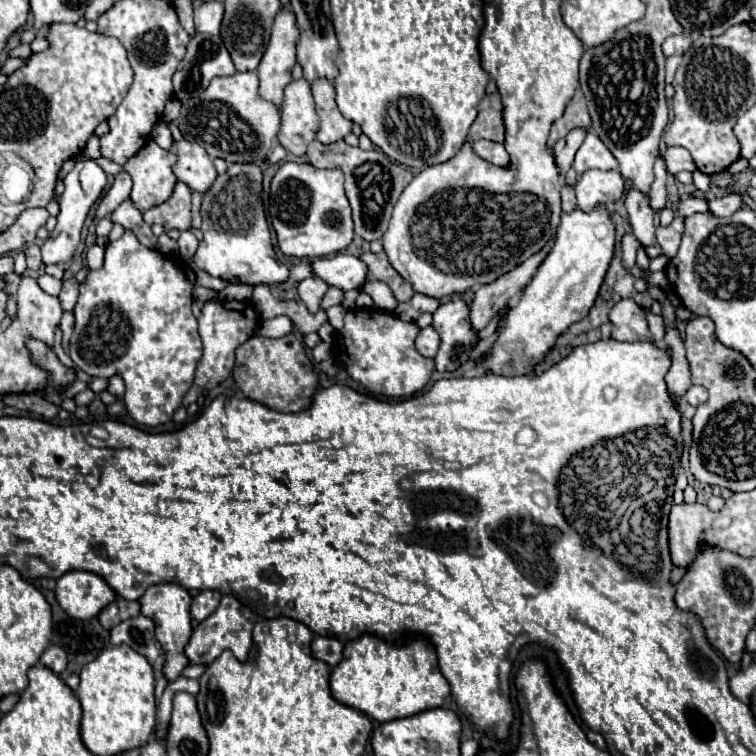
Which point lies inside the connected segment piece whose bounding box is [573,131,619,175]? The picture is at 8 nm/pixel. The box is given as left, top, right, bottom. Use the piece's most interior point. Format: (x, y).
(592, 154)

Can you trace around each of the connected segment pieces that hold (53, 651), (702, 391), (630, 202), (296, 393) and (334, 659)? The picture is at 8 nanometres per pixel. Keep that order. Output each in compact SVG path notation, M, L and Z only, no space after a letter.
M49 645L47 651L41 655L41 661L39 663L59 675L67 667L67 655L65 655L65 651L59 645Z
M693 385L693 387L687 391L685 401L691 403L691 405L695 405L695 407L701 405L701 403L705 403L705 401L707 401L707 389L701 387L701 385Z
M631 189L625 195L625 205L629 211L629 223L633 229L635 239L643 245L655 245L655 225L653 225L653 211L649 207L649 197L647 195L639 195L639 191Z
M285 335L279 339L251 337L237 351L233 377L247 399L281 413L307 409L313 393L317 391L317 373L313 369L313 361L309 359L303 341L297 335Z
M317 635L311 643L311 651L313 651L313 657L325 661L327 665L337 665L343 657L343 643L333 639L333 637L321 637Z

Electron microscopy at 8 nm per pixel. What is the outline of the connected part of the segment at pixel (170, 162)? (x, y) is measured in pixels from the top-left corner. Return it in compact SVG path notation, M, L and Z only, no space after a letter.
M149 141L143 151L129 159L125 171L133 179L131 201L141 211L161 205L171 197L177 183L177 177L173 173L175 163L175 151L165 151L155 141Z

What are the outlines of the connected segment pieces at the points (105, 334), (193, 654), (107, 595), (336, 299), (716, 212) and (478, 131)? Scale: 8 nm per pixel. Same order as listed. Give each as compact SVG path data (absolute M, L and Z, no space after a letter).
M125 231L121 239L107 245L105 265L97 271L89 271L87 279L81 283L79 301L73 309L75 329L71 335L69 357L91 377L119 375L127 387L123 399L133 421L149 427L167 423L191 387L195 367L203 351L191 303L193 283L189 281L185 269L179 267L169 255L141 245L131 231Z
M223 595L217 611L211 617L207 617L203 623L199 623L199 627L193 631L193 637L191 637L189 645L185 647L189 661L191 663L211 663L225 649L231 649L239 661L247 661L249 649L253 645L251 631L253 631L255 621L257 621L257 615L249 607L239 603L233 595Z
M69 571L57 579L55 599L73 619L93 619L115 599L115 591L95 573Z
M330 286L320 307L326 311L329 307L333 307L333 305L341 305L341 301L343 301L343 291L337 289L337 287Z
M727 193L719 199L709 199L709 213L713 217L731 217L741 205L741 195Z
M485 95L479 103L479 115L475 123L471 125L469 131L471 141L479 139L489 139L503 143L505 141L505 123L503 123L503 105L501 105L501 95Z

